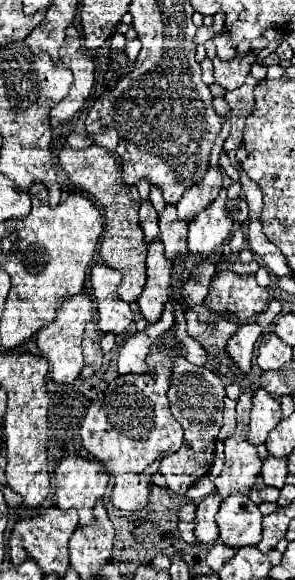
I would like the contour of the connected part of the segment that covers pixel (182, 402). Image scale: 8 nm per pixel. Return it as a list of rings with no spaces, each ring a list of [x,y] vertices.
[[[183,356],[175,358],[171,376],[173,378],[171,378],[169,394],[167,394],[169,402],[171,402],[171,414],[183,426],[185,438],[183,438],[183,446],[177,452],[167,454],[161,460],[159,472],[165,476],[169,488],[175,494],[183,496],[185,490],[191,484],[195,484],[203,474],[207,474],[211,468],[213,452],[215,452],[215,438],[217,438],[221,424],[223,424],[221,410],[223,410],[225,386],[223,386],[223,380],[215,372],[211,372],[209,368],[203,368],[203,366],[195,366]]]

